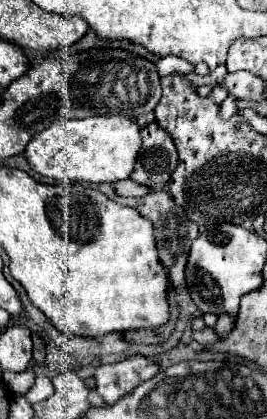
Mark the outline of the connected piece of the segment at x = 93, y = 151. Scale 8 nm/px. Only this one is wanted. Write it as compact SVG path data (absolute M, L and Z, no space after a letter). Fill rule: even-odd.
M122 115L58 119L30 139L24 149L24 157L36 173L50 179L116 183L130 177L140 145L140 127L136 121Z

